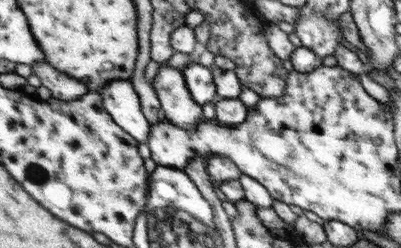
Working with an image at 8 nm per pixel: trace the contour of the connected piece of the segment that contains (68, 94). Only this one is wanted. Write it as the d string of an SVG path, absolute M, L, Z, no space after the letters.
M39 62L35 64L34 73L43 79L44 86L52 92L52 97L73 101L85 97L90 88L84 82L57 70L49 62Z

